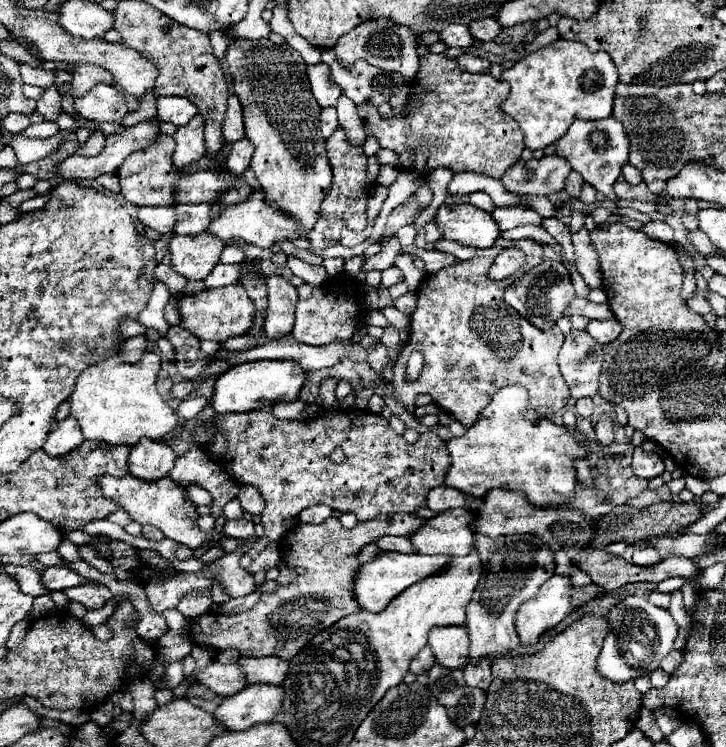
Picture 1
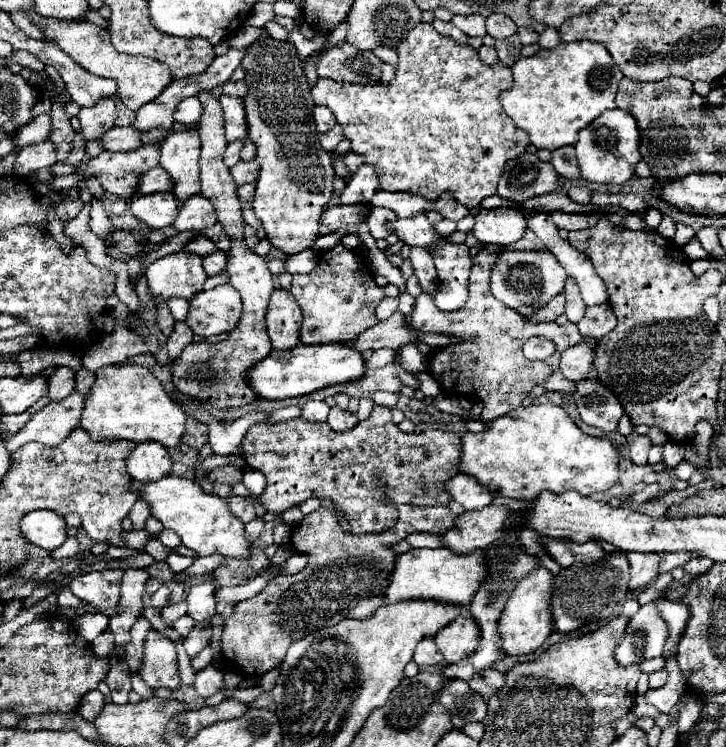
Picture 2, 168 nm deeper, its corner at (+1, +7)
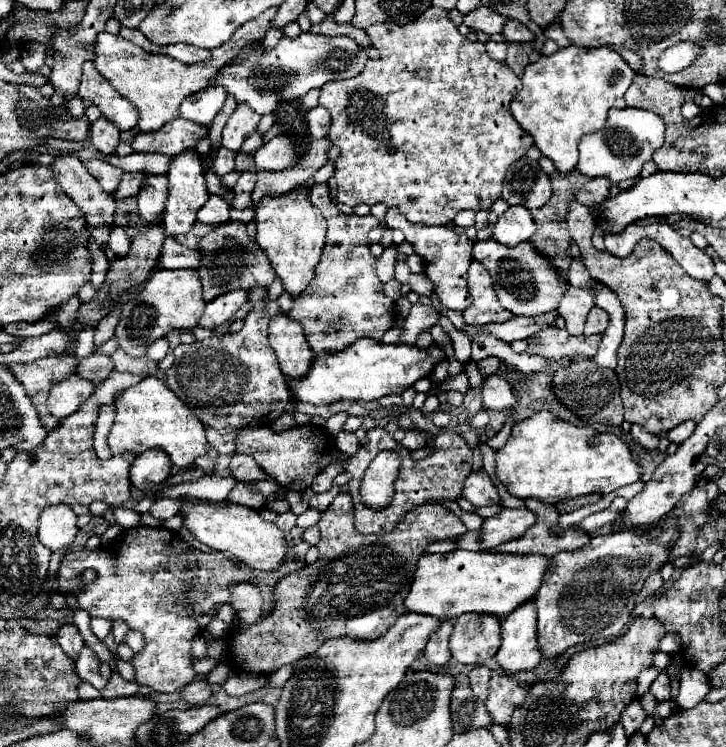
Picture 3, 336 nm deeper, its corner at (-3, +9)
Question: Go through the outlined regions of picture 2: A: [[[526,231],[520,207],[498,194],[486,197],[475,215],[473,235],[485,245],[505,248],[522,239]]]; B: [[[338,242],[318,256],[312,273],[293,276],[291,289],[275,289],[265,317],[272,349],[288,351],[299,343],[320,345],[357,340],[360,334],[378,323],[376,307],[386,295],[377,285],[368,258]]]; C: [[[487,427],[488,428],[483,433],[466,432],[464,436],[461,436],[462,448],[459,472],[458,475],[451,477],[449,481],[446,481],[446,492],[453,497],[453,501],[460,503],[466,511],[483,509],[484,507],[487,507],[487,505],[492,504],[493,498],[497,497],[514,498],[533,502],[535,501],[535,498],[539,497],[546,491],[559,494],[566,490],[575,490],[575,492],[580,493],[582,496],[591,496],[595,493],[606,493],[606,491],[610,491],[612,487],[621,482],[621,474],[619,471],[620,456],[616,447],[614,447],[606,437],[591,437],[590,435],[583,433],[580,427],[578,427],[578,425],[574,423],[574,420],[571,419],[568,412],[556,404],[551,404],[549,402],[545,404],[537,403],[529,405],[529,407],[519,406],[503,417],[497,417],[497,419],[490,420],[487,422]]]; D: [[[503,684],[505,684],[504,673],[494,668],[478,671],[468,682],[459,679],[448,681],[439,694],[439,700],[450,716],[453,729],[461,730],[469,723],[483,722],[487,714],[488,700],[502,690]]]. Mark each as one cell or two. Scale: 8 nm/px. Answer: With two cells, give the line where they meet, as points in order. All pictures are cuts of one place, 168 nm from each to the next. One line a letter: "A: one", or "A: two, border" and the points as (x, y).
A: two, border (515, 207), (511, 205), (507, 207), (480, 208)
B: two, border (290, 290), (289, 292), (302, 316), (298, 332), (301, 342)
C: two, border (459, 472), (465, 472), (473, 476), (487, 489), (492, 498)
D: two, border (468, 682), (467, 684), (486, 702)

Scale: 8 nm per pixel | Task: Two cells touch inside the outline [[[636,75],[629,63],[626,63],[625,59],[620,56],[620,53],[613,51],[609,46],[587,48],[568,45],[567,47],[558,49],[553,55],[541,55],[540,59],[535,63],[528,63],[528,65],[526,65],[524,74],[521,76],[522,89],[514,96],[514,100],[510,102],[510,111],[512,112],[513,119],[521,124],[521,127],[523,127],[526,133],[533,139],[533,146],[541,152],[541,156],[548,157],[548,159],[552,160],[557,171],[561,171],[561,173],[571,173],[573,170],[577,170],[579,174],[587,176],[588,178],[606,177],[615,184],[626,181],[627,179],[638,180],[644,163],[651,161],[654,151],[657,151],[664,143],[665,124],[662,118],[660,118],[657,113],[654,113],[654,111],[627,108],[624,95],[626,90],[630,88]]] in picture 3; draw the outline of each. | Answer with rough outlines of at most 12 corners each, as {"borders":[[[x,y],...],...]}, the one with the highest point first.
{"borders":[[[611,47],[528,63],[513,119],[557,171],[637,74]],[[611,108],[575,170],[638,180],[663,145],[654,111]]]}

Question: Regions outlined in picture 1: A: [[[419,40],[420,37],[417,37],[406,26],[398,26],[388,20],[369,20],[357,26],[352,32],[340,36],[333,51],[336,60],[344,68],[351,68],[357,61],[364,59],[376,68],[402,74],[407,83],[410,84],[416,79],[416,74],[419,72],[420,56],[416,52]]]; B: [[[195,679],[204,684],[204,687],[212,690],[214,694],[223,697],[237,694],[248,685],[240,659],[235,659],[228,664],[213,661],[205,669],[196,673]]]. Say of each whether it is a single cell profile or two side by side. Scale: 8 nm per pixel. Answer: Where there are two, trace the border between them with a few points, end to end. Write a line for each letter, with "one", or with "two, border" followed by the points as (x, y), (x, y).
A: one
B: one

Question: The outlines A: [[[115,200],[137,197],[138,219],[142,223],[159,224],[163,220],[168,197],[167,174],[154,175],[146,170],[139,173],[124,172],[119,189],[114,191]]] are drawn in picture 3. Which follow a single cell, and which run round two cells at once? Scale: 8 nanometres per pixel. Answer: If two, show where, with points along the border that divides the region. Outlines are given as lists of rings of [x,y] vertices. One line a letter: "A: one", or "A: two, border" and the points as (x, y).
A: two, border (146, 172), (147, 178), (137, 196)

